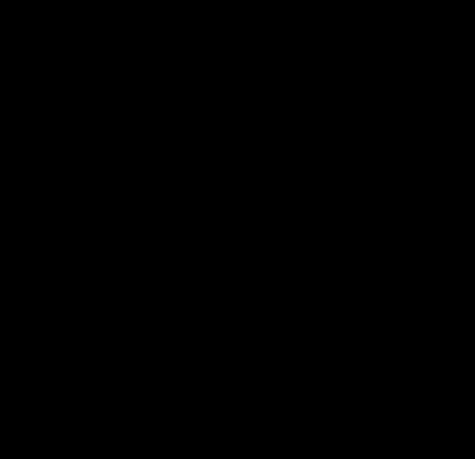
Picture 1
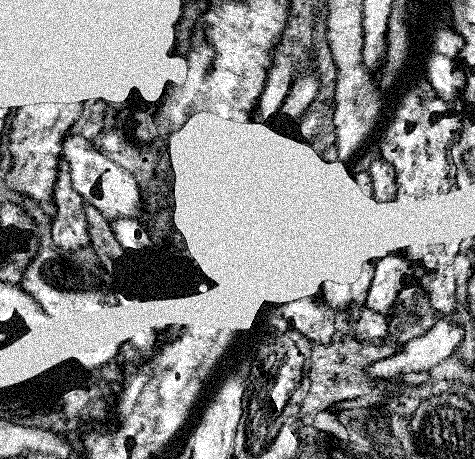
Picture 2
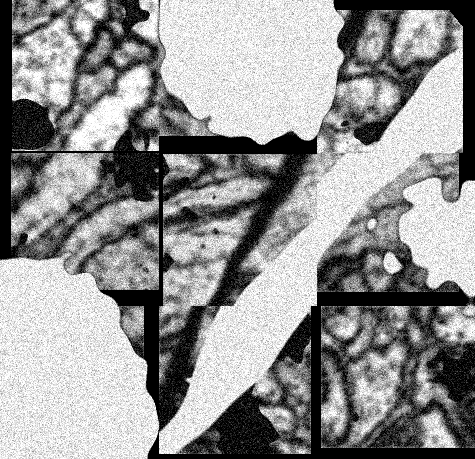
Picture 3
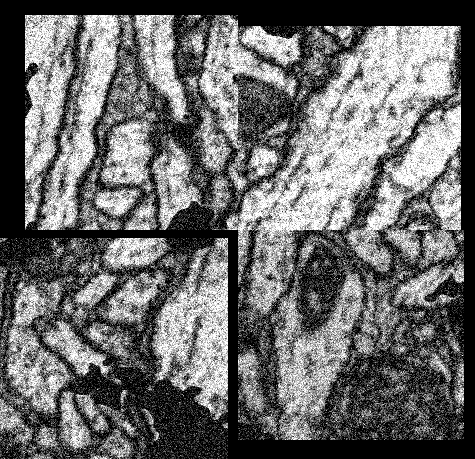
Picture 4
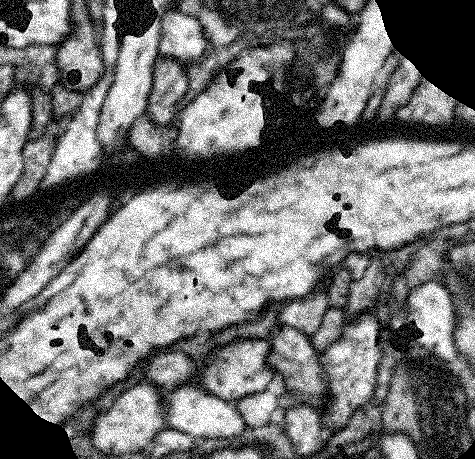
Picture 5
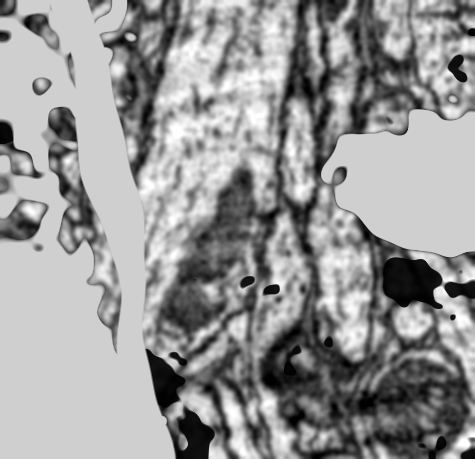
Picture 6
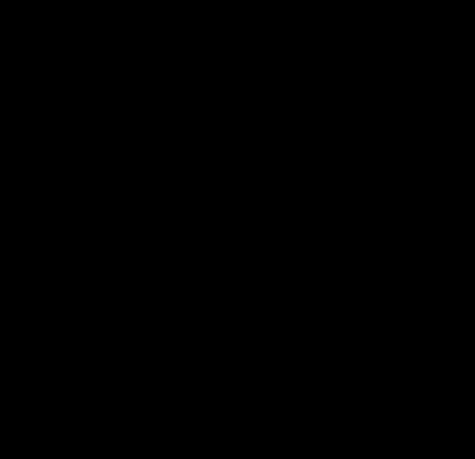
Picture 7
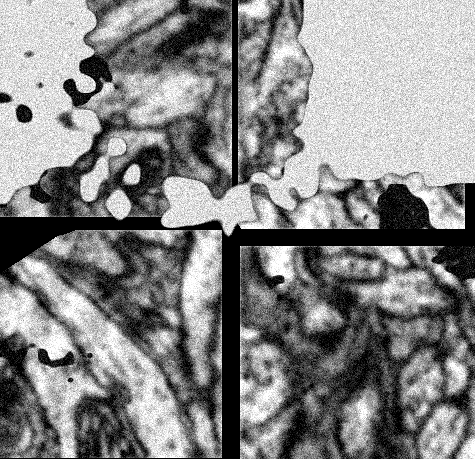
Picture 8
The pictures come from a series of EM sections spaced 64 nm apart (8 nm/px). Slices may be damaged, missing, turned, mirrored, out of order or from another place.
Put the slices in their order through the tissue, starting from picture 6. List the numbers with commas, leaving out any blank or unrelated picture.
6, 5, 3, 4, 2, 8

